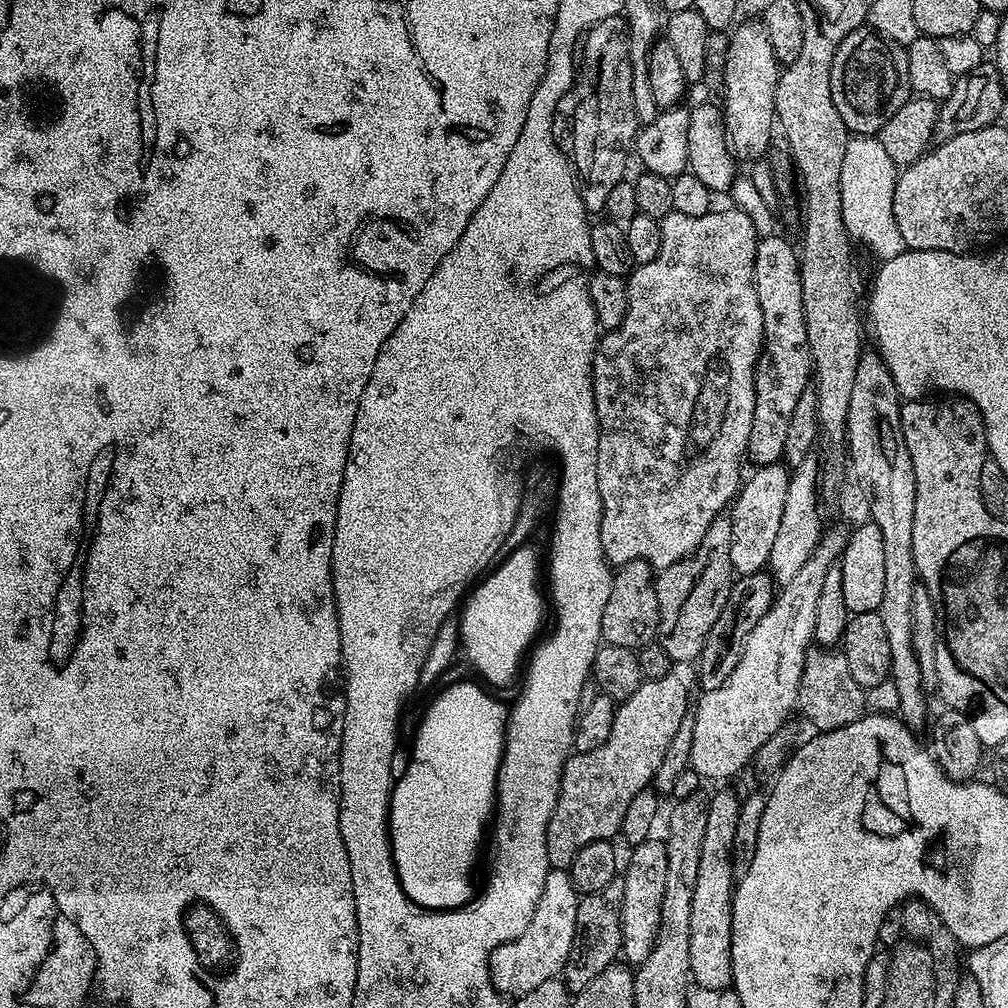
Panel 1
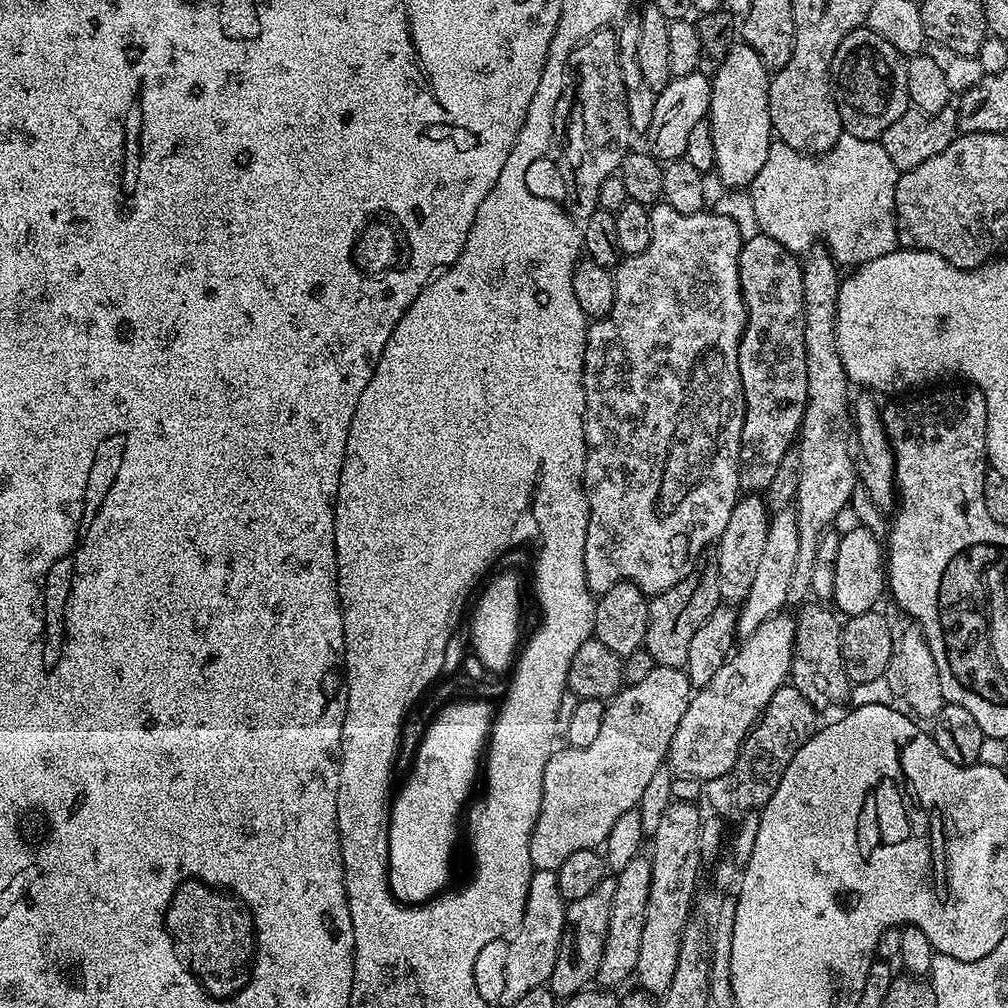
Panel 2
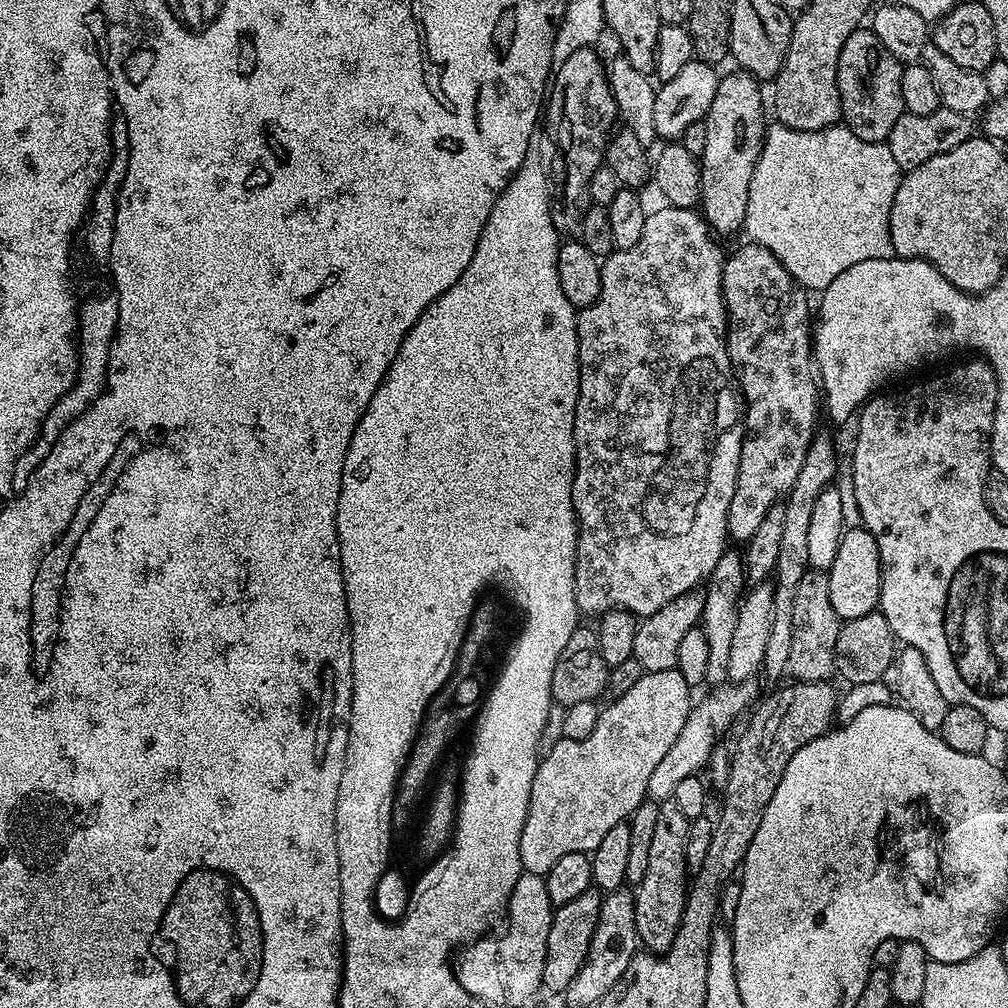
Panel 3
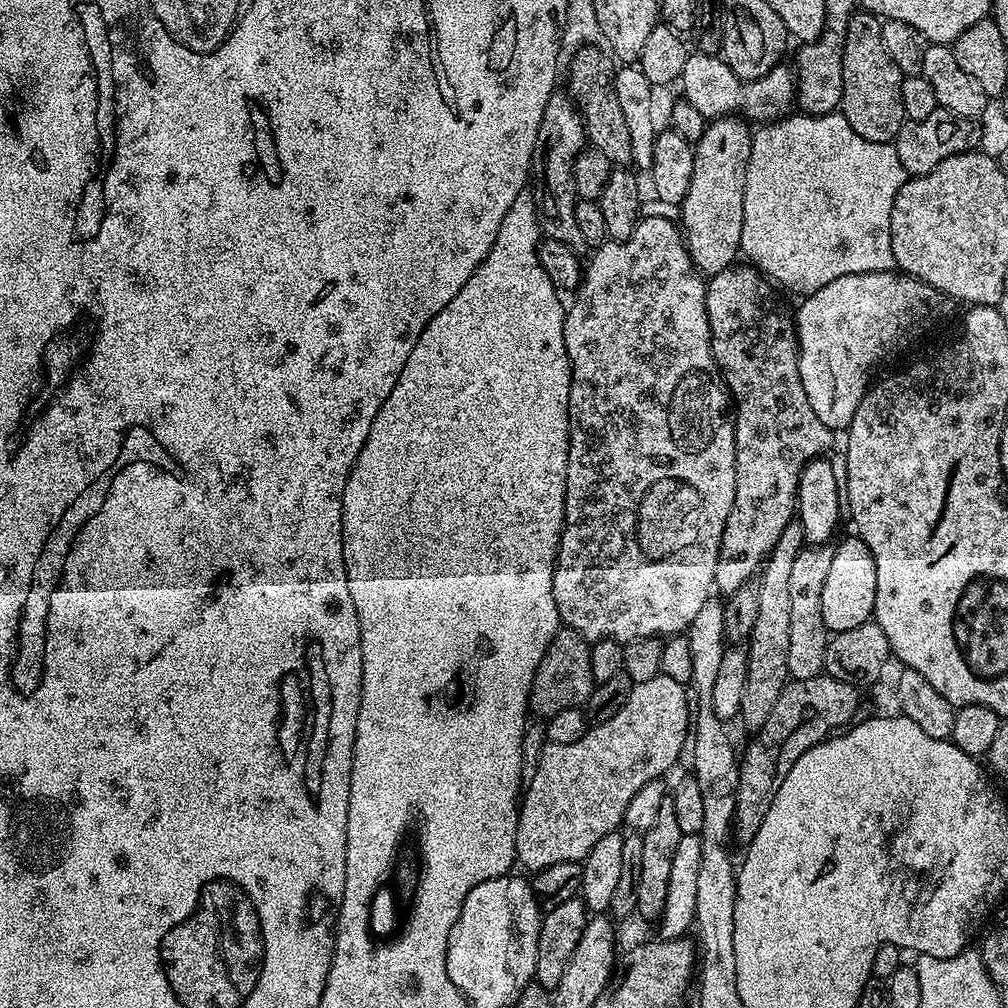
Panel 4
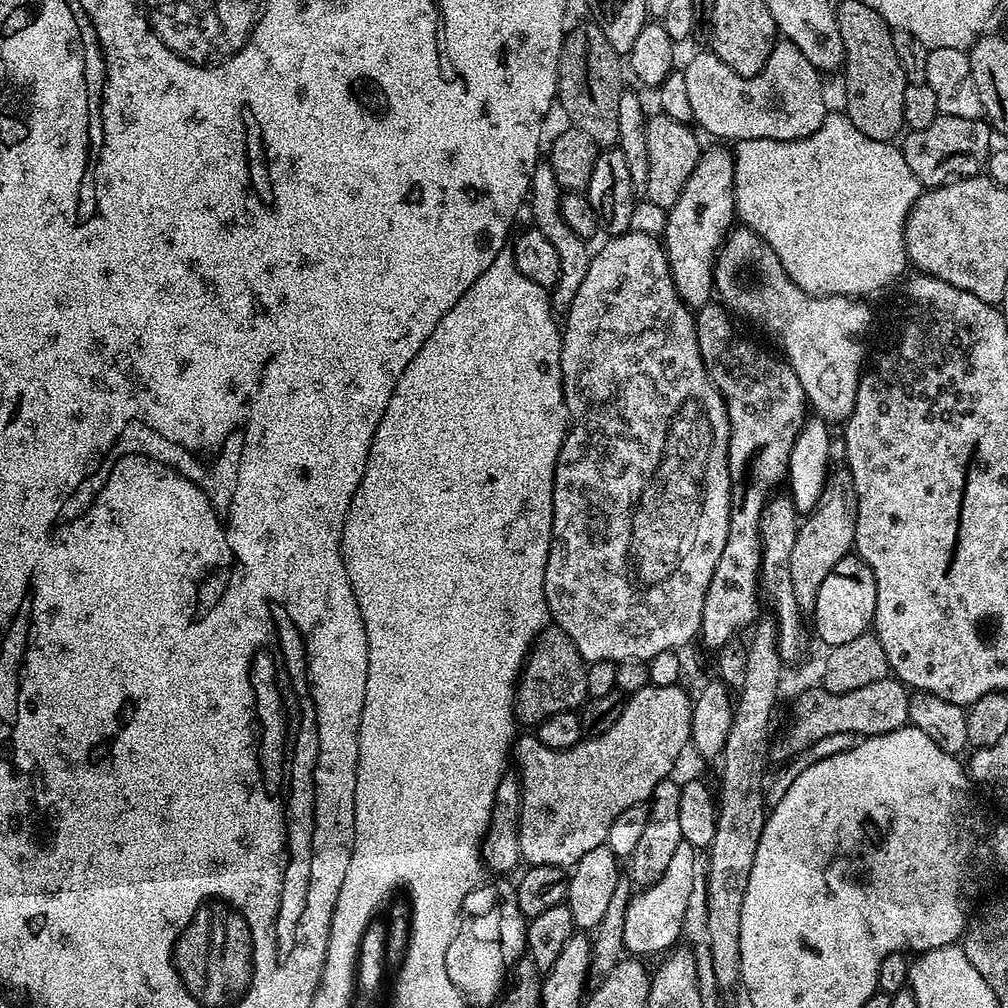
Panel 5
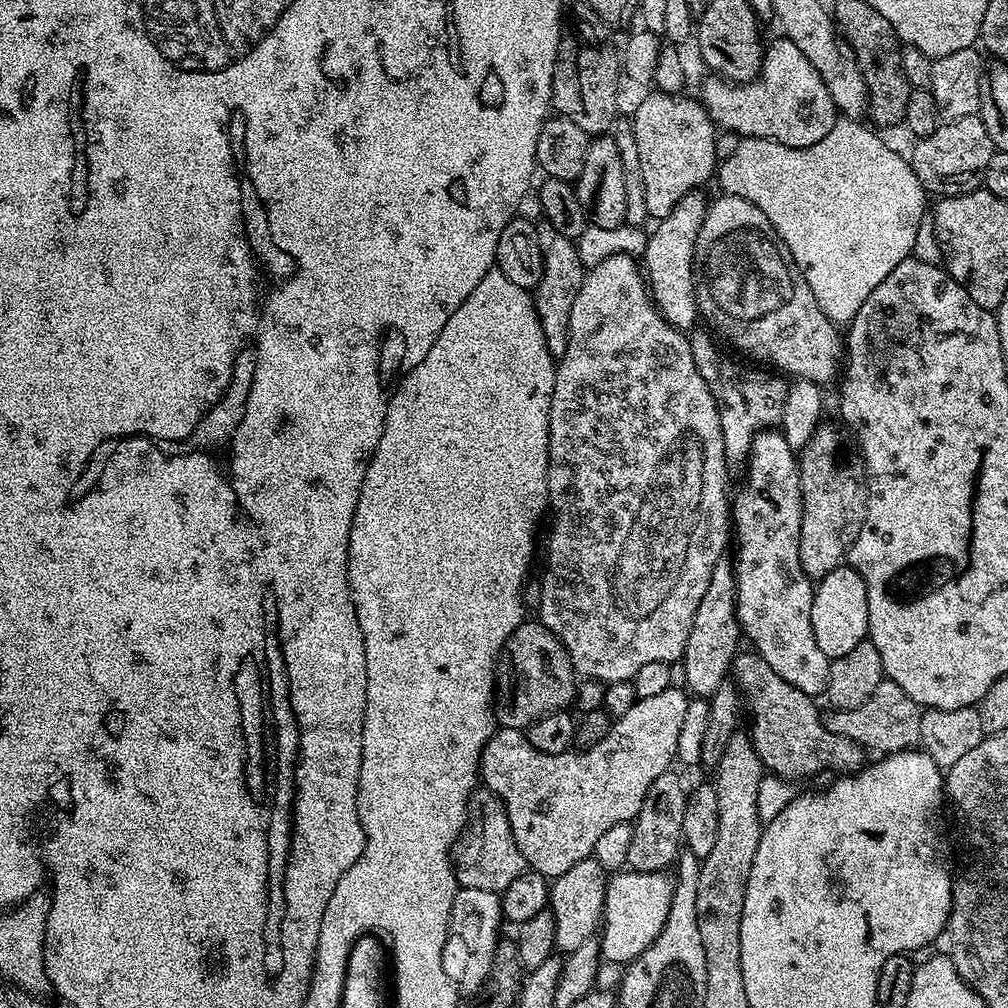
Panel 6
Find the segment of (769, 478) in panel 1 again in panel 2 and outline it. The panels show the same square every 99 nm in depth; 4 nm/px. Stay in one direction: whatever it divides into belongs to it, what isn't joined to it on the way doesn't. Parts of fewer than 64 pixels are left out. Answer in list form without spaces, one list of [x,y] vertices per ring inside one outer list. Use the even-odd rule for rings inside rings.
[[[748,494],[737,499],[726,529],[720,535],[714,552],[718,566],[718,588],[721,599],[728,604],[743,603],[754,582],[759,561],[763,557],[769,530],[770,513],[765,499],[758,494]]]

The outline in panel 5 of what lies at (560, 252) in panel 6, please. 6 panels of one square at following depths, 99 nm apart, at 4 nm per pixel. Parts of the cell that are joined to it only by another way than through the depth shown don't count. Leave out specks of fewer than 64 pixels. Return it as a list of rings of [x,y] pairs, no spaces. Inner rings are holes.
[[[546,162],[537,163],[534,174],[532,175],[532,184],[528,187],[527,207],[532,207],[531,223],[554,245],[554,251],[558,254],[558,282],[556,287],[551,289],[550,299],[553,309],[566,310],[570,302],[574,302],[574,294],[578,294],[578,286],[582,286],[586,278],[586,270],[590,270],[592,261],[592,252],[589,245],[570,226],[566,226],[562,218],[562,206],[560,198],[562,190],[558,186],[558,178],[554,178],[554,170]]]

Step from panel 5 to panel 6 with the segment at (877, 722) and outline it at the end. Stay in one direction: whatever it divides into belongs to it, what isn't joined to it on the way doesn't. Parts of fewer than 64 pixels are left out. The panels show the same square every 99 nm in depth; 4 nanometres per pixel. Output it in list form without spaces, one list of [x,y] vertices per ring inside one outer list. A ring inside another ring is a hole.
[[[885,678],[874,690],[874,694],[862,706],[854,706],[850,710],[837,708],[829,711],[824,716],[824,724],[834,734],[850,738],[861,748],[871,750],[873,748],[876,754],[891,754],[893,752],[906,752],[915,749],[920,744],[920,735],[922,734],[921,707],[898,686]]]

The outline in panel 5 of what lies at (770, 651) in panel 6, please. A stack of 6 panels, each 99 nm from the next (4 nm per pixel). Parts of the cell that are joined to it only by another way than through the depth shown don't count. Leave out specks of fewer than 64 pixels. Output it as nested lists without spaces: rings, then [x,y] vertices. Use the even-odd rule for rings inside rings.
[[[783,494],[773,495],[764,508],[763,518],[761,520],[760,533],[760,587],[763,595],[768,595],[770,603],[776,607],[774,619],[776,622],[776,637],[778,638],[778,650],[780,651],[781,661],[785,665],[792,664],[795,660],[800,660],[804,656],[804,651],[808,648],[808,636],[810,640],[810,632],[804,629],[805,613],[800,611],[798,606],[798,598],[794,598],[794,585],[790,582],[790,550],[794,550],[794,542],[796,541],[796,529],[798,527],[798,513],[796,506],[792,501],[791,495]]]

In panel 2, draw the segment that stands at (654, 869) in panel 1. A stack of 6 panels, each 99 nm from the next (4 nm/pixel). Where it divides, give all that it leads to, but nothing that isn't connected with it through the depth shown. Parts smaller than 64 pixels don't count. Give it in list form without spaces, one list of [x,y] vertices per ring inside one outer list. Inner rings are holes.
[[[641,854],[629,862],[621,872],[615,873],[614,898],[610,906],[610,926],[606,930],[606,942],[600,959],[600,969],[596,972],[595,983],[605,989],[612,990],[623,982],[627,976],[631,977],[638,966],[638,949],[642,943],[642,922],[646,922],[646,902],[650,902],[650,874],[652,861],[647,855]]]

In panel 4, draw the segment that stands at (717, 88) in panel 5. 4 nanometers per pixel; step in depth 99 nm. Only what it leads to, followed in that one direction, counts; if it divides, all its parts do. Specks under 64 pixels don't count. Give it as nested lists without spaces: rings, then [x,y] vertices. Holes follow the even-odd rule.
[[[696,52],[689,55],[684,67],[682,96],[690,102],[690,106],[695,106],[701,114],[709,118],[743,114],[752,122],[779,120],[785,114],[791,113],[796,104],[796,74],[786,64],[777,64],[757,80],[740,80],[738,74],[734,74],[734,70],[730,70],[730,66],[719,55],[708,56],[704,52]]]

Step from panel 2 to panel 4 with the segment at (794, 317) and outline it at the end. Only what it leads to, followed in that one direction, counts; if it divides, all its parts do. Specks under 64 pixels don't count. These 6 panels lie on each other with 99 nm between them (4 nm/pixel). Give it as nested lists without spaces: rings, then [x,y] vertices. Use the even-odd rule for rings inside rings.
[[[748,262],[740,263],[733,263],[731,268],[706,280],[706,314],[710,318],[712,353],[724,383],[728,385],[736,430],[734,506],[730,506],[726,530],[722,530],[714,585],[715,591],[720,594],[738,590],[761,571],[770,550],[774,550],[774,542],[778,542],[782,530],[786,530],[788,523],[796,516],[796,491],[802,470],[811,460],[827,453],[824,451],[831,446],[834,436],[833,429],[822,426],[818,414],[814,414],[814,409],[810,407],[810,398],[806,398],[793,313],[784,309],[783,302],[772,293],[773,285],[759,268]]]

